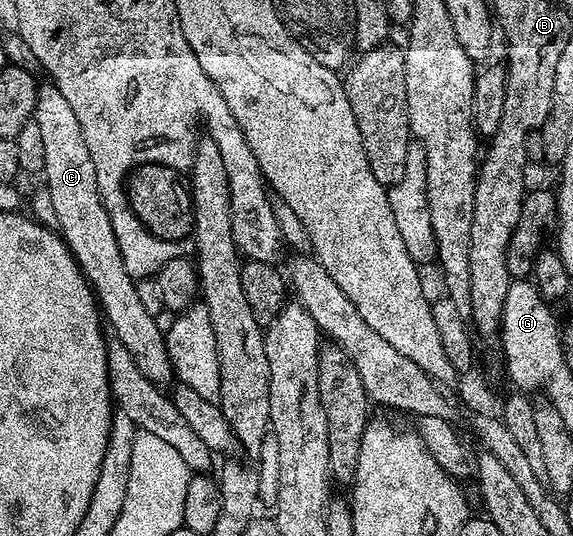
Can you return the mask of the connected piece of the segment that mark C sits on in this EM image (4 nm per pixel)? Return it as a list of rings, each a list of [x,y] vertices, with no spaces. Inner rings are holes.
[[[51,81],[38,84],[32,120],[42,135],[44,169],[41,173],[61,238],[97,296],[99,309],[106,324],[111,325],[114,338],[135,357],[135,365],[139,365],[139,373],[143,373],[147,381],[165,385],[168,379],[174,378],[165,335],[157,327],[155,316],[145,310],[139,299],[136,280],[122,261],[109,215],[98,191],[98,176],[84,140],[82,125],[63,93]]]

